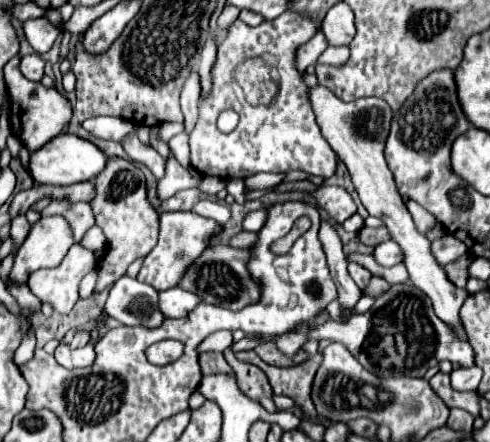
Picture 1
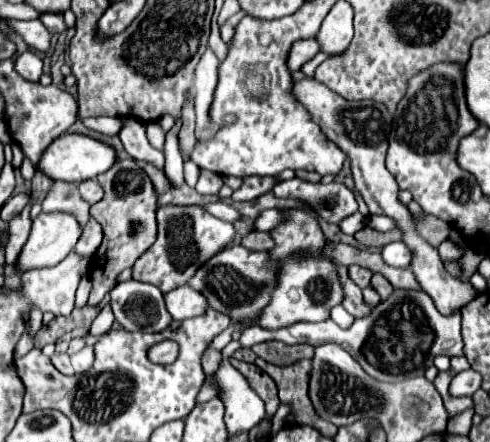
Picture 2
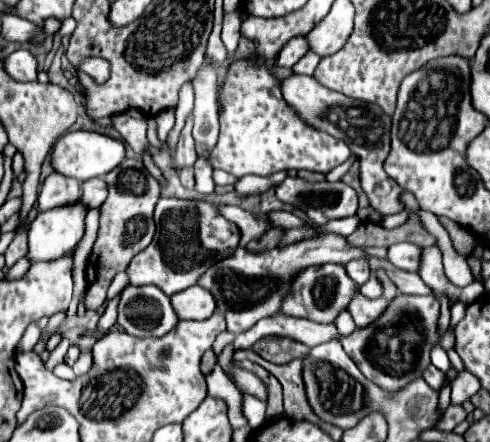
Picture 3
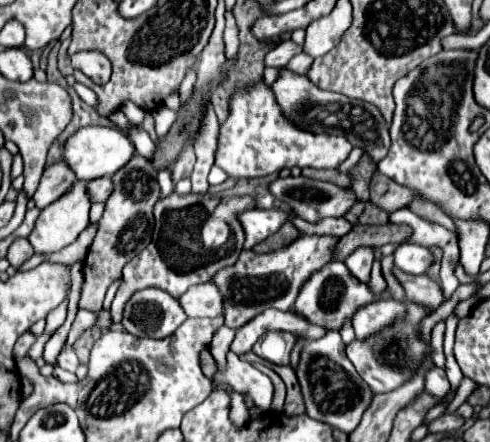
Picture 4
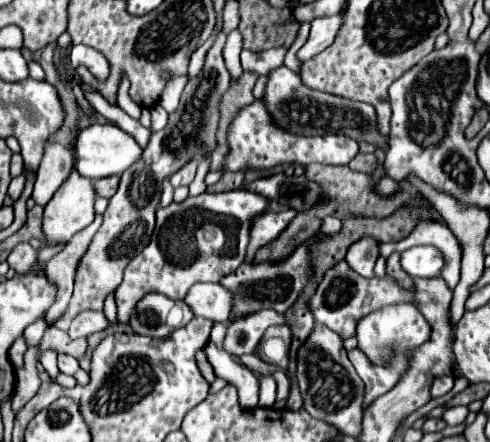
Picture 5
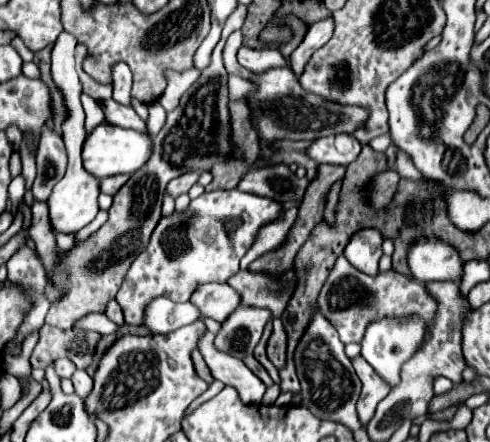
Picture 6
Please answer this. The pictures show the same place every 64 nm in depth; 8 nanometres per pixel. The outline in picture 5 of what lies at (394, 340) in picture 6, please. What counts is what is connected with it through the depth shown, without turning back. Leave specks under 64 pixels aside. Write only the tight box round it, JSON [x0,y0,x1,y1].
[356,304,430,364]

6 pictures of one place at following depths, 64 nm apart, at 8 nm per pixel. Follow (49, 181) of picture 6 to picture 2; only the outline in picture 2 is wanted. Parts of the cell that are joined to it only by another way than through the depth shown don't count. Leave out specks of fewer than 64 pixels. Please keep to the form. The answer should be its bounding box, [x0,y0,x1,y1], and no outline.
[42,182,90,226]

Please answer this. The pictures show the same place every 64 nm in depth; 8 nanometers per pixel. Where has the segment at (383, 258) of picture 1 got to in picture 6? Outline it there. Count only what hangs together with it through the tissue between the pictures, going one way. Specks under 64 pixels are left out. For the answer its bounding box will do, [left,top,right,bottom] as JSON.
[408,242,462,282]

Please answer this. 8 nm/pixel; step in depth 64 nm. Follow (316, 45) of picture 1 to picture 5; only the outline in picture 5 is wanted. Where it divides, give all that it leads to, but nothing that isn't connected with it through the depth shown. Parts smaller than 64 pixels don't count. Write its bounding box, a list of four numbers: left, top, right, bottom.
[242,48,288,76]

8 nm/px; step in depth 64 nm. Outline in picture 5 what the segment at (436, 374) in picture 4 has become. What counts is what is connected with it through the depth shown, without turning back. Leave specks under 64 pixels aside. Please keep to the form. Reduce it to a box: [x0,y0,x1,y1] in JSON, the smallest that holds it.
[430,374,454,398]

